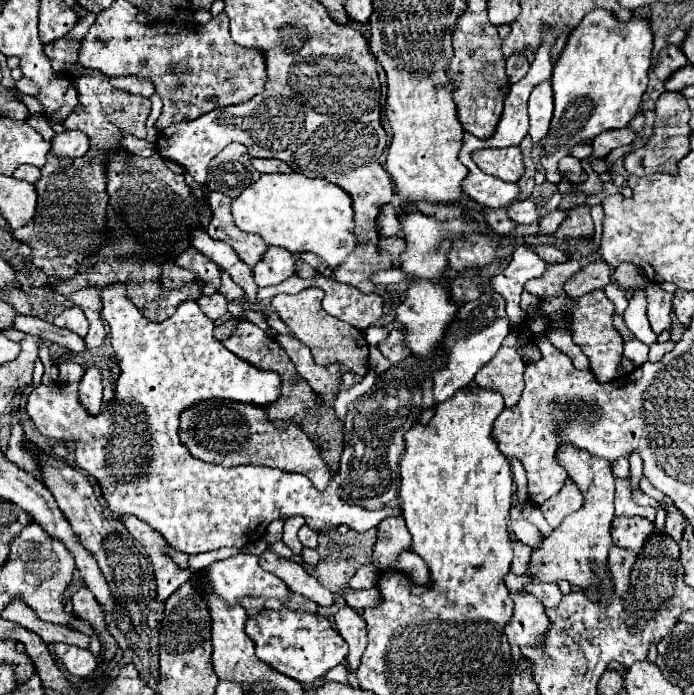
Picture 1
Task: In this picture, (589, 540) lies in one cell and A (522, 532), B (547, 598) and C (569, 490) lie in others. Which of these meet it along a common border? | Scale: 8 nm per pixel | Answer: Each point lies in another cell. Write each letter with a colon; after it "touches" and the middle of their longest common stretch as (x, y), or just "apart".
A: touches (540, 543)
B: touches (542, 582)
C: touches (575, 510)

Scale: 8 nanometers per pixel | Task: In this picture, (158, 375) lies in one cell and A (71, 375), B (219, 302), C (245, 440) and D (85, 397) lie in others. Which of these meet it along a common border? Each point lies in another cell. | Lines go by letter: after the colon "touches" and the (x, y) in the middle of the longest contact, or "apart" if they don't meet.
A: touches (69, 382)
B: touches (203, 312)
C: touches (241, 464)
D: touches (83, 404)

